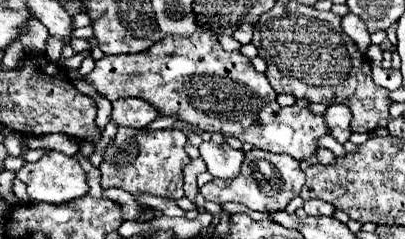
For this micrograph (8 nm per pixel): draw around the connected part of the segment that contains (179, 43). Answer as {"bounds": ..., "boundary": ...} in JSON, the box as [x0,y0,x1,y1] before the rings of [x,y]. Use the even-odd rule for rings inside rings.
{"bounds":[85,34,329,160],"boundary":[[[193,34],[189,38],[165,36],[151,50],[139,54],[103,56],[95,62],[95,70],[85,76],[99,94],[109,100],[135,96],[151,102],[161,114],[173,114],[185,120],[193,130],[223,132],[255,148],[275,154],[291,154],[297,160],[307,160],[319,148],[317,138],[329,130],[323,116],[313,116],[307,108],[281,108],[275,102],[277,92],[271,88],[265,74],[259,74],[251,60],[237,52],[225,52],[217,36]],[[201,114],[211,124],[201,124]],[[267,120],[267,124],[259,124]]]}

